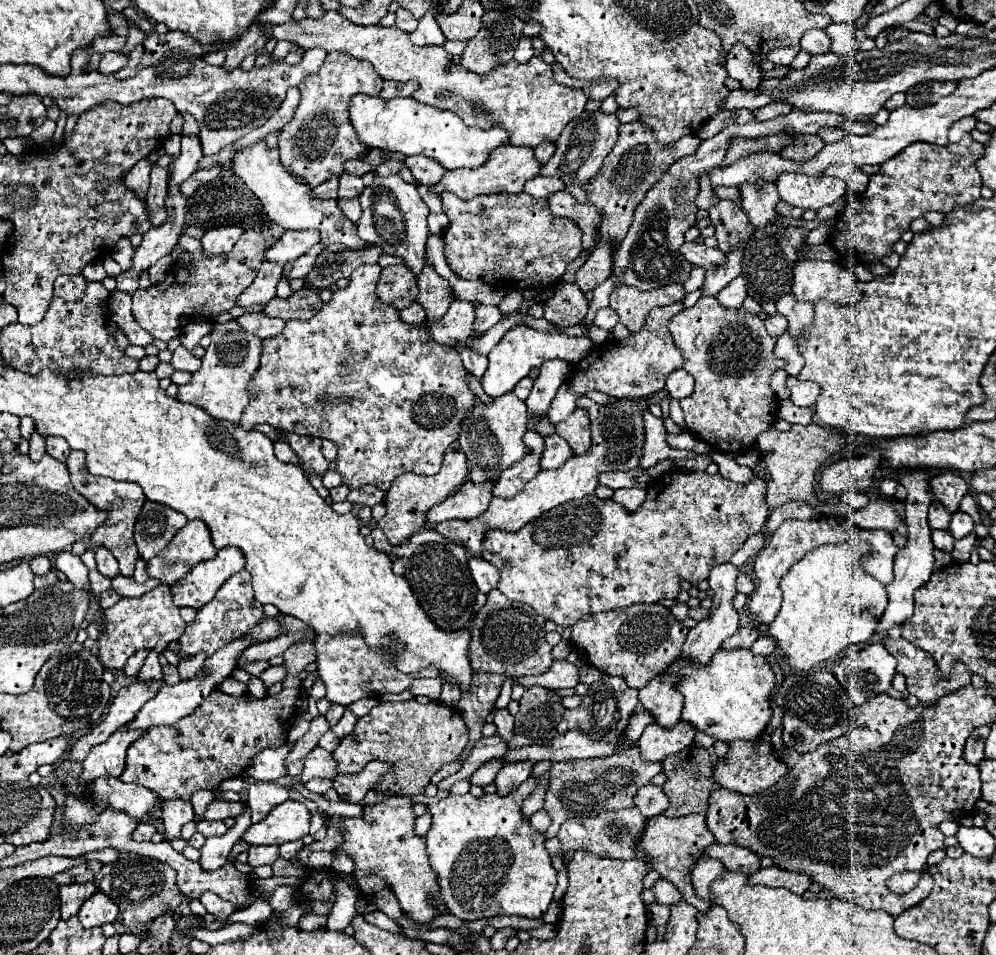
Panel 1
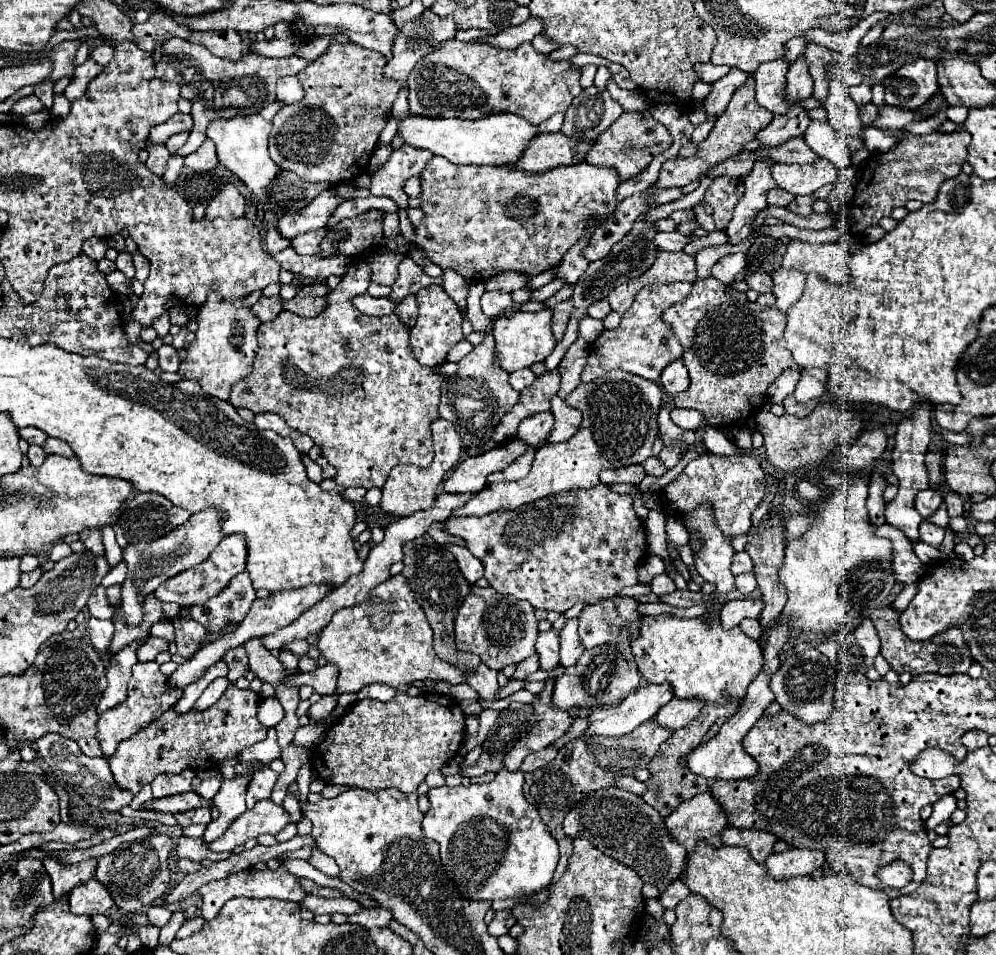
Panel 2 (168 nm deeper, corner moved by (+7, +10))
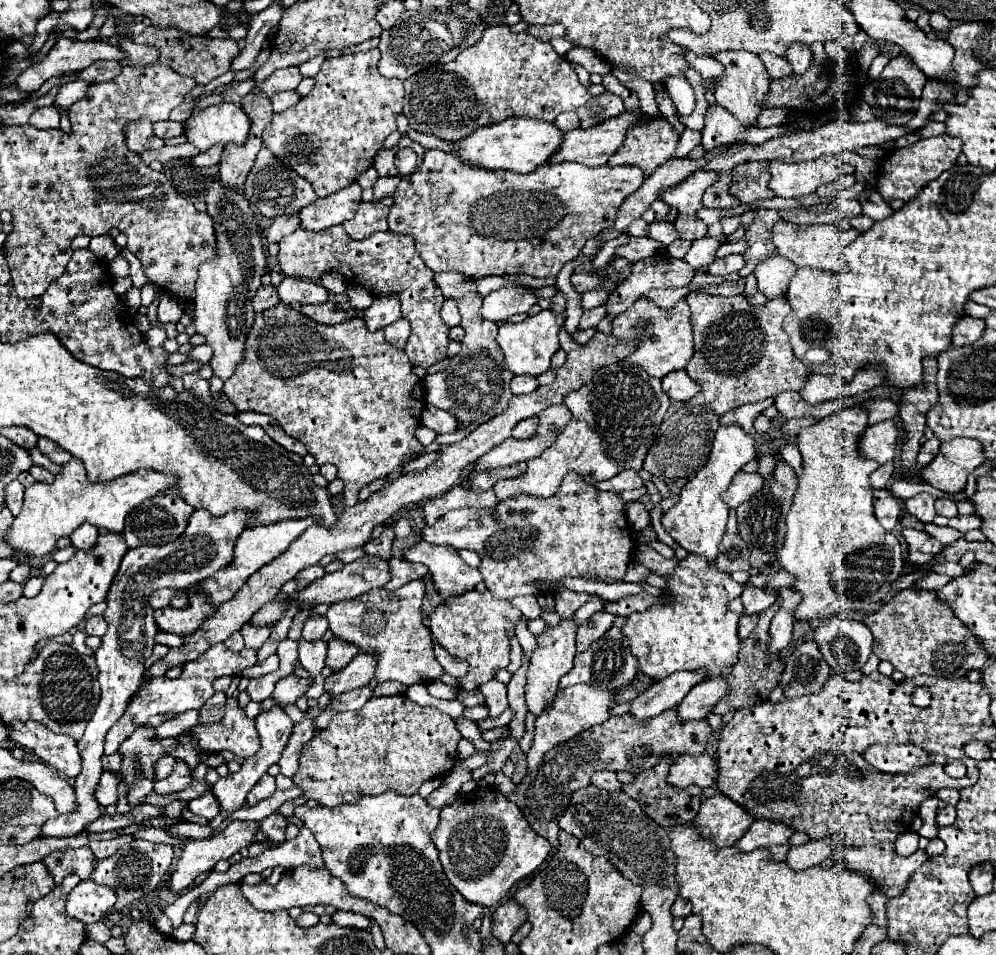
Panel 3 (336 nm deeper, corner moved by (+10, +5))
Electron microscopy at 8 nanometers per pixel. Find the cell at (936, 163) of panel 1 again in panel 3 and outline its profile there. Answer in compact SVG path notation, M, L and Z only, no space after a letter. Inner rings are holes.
M940 135L940 137L932 137L932 139L920 139L918 143L914 143L914 145L910 145L910 147L894 149L894 151L888 153L886 159L878 165L874 189L876 189L878 193L884 193L886 203L890 203L892 199L902 199L902 201L916 199L916 195L918 195L932 179L936 179L936 175L940 175L942 171L946 171L946 169L950 169L952 165L956 165L956 159L958 159L960 153L962 153L962 143L960 143L960 139L950 137L950 135Z

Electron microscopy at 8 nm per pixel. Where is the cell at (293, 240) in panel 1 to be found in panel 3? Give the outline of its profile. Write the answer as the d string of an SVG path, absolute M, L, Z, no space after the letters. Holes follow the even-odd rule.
M352 183L344 191L316 199L312 205L300 209L300 227L306 227L306 231L324 231L332 225L340 225L356 215L360 201L362 187L358 183Z

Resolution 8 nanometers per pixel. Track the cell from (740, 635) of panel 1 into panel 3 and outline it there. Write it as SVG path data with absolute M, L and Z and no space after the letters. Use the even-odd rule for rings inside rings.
M746 587L740 599L744 603L744 615L762 613L776 601L774 593L766 593L764 589L756 589L756 587Z

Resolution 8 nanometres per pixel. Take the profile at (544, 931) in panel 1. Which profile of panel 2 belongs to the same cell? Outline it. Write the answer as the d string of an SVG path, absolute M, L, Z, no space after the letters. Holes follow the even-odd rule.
M499 910L495 912L495 918L489 922L489 934L491 936L503 936L509 932L509 928L515 924L515 916L511 914L511 910Z

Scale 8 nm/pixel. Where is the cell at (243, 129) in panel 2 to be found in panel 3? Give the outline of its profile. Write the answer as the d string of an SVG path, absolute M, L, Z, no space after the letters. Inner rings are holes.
M220 103L208 107L198 115L192 115L186 123L186 137L200 151L208 151L212 145L228 147L228 143L242 145L248 139L252 121L232 103Z

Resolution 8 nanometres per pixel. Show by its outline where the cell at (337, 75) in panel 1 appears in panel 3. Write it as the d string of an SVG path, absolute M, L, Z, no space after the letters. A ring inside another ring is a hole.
M370 49L370 51L364 51L364 53L356 53L356 55L340 55L340 57L334 57L334 59L326 59L324 65L322 65L322 69L320 69L320 73L316 75L316 85L312 87L312 91L310 91L306 97L302 97L302 99L298 101L298 105L294 105L294 107L290 107L290 109L282 111L282 113L274 113L270 125L268 125L268 127L264 129L264 133L262 133L262 143L264 143L264 147L270 149L270 151L274 153L274 157L276 157L276 153L288 155L292 169L294 169L300 177L304 177L306 181L310 181L310 185L314 187L314 191L316 191L318 197L328 197L328 195L332 195L332 193L348 187L350 183L354 183L360 173L364 173L368 167L372 167L374 155L380 151L384 139L386 139L390 133L396 131L396 117L402 113L404 85L402 85L400 79L386 79L386 77L382 77L382 75L378 73L378 61L380 61L380 51L378 51L378 49Z

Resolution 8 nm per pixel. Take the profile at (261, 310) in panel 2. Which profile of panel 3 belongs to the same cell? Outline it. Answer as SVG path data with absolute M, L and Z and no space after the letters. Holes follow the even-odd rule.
M274 285L260 287L258 293L256 293L256 297L252 299L252 307L254 307L256 313L266 311L266 309L278 305L278 303L280 303L280 299L278 299L278 293L276 293L276 287L274 287Z

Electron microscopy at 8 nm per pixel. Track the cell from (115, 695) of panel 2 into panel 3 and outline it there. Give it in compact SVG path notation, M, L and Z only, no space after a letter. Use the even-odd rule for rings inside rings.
M196 509L180 539L160 547L144 545L144 547L128 549L128 553L124 555L120 569L116 573L116 579L112 581L112 587L106 597L108 609L104 611L104 619L108 621L108 631L102 637L100 649L94 653L102 695L92 719L86 725L84 737L78 741L78 751L82 757L82 773L74 781L76 811L72 811L72 815L58 815L46 821L42 827L42 837L78 835L86 825L90 825L102 815L102 807L96 803L94 791L102 775L100 757L104 751L104 735L120 719L120 715L124 715L126 705L130 697L136 693L140 679L144 675L144 661L152 655L154 635L158 633L158 627L154 621L154 609L148 603L152 591L162 587L186 587L190 583L210 577L214 571L228 565L232 559L234 541L242 533L246 519L248 519L248 513L244 511L230 511L222 517L214 517L210 511Z

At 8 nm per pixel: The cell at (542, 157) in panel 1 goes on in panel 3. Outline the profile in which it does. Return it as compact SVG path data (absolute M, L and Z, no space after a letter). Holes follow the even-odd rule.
M562 113L560 117L556 117L556 121L554 121L554 125L560 129L560 131L572 131L572 129L576 129L578 125L580 125L580 119L578 119L578 115L576 113Z

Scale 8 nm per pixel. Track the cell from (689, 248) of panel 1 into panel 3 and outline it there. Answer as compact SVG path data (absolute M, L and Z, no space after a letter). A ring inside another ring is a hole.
M632 237L628 245L624 245L624 247L620 247L616 251L616 255L626 257L628 261L636 263L640 259L646 259L646 257L656 255L660 249L664 249L664 245L660 241L654 241L650 237Z

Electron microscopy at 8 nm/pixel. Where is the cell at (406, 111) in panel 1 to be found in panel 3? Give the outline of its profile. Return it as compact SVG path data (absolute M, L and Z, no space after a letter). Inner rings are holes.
M508 117L500 123L492 123L488 127L476 129L468 139L452 141L452 155L470 163L472 167L482 167L488 171L510 169L516 173L530 173L540 165L546 165L546 159L556 153L562 143L562 131L546 121L524 119L524 117Z

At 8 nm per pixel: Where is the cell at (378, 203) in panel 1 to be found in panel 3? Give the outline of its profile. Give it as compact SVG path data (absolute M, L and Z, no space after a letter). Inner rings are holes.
M396 293L374 299L372 307L368 307L368 311L364 311L364 321L368 323L370 331L382 329L400 317L402 317L400 315L400 297Z

